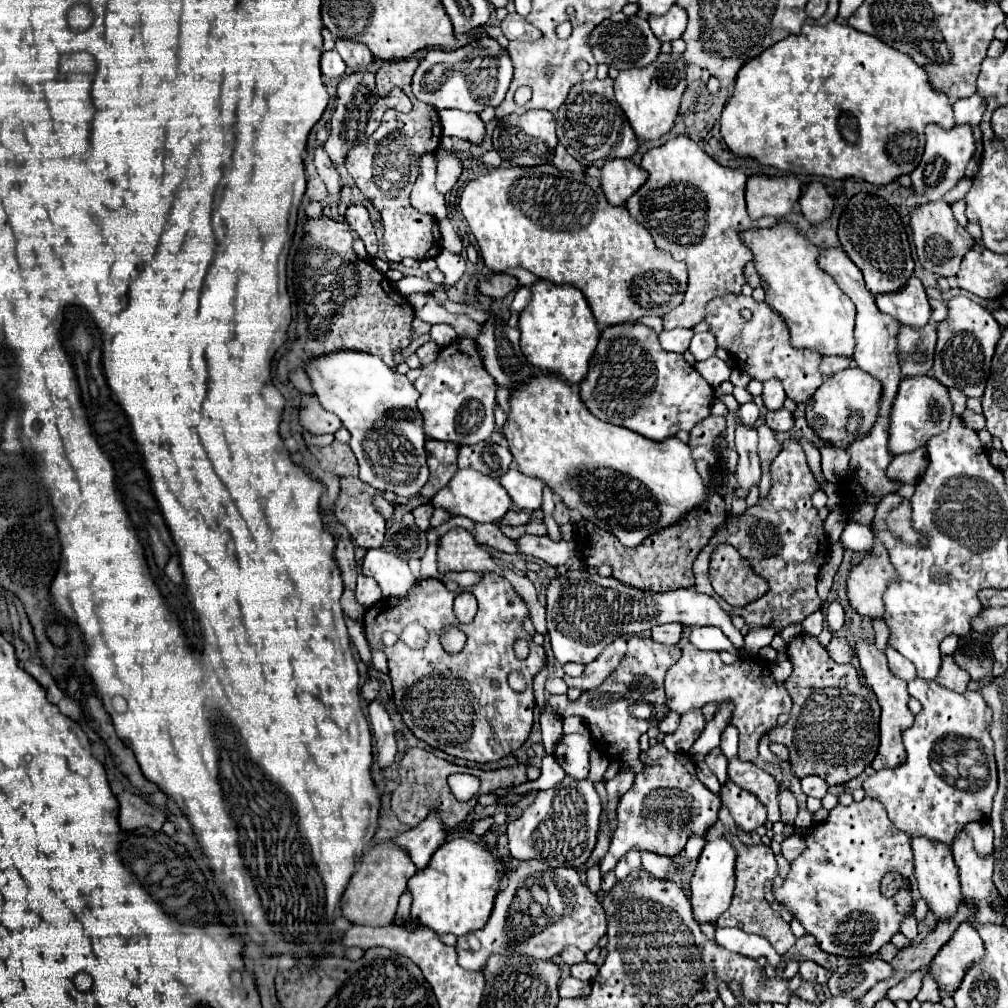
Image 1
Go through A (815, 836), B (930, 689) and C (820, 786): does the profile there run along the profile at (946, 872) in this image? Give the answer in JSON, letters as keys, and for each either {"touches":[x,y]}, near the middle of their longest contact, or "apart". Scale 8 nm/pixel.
{"A":{"touches":[913,858]},"B":{"touches":[931,839]},"C":"apart"}

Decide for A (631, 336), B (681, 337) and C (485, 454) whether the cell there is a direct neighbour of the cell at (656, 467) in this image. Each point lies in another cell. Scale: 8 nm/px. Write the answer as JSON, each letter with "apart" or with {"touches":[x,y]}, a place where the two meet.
{"A":{"touches":[618,425]},"B":"apart","C":{"touches":[510,453]}}

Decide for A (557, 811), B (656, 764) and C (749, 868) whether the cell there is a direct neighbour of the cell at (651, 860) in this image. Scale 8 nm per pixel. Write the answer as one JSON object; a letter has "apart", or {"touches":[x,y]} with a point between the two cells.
{"A":"apart","B":{"touches":[658,853]},"C":"apart"}

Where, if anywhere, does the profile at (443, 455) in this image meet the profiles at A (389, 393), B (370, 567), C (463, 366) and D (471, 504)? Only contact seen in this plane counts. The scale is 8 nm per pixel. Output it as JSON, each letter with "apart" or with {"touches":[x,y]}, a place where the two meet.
{"A":{"touches":[427,466]},"B":"apart","C":{"touches":[444,440]},"D":{"touches":[444,485]}}

